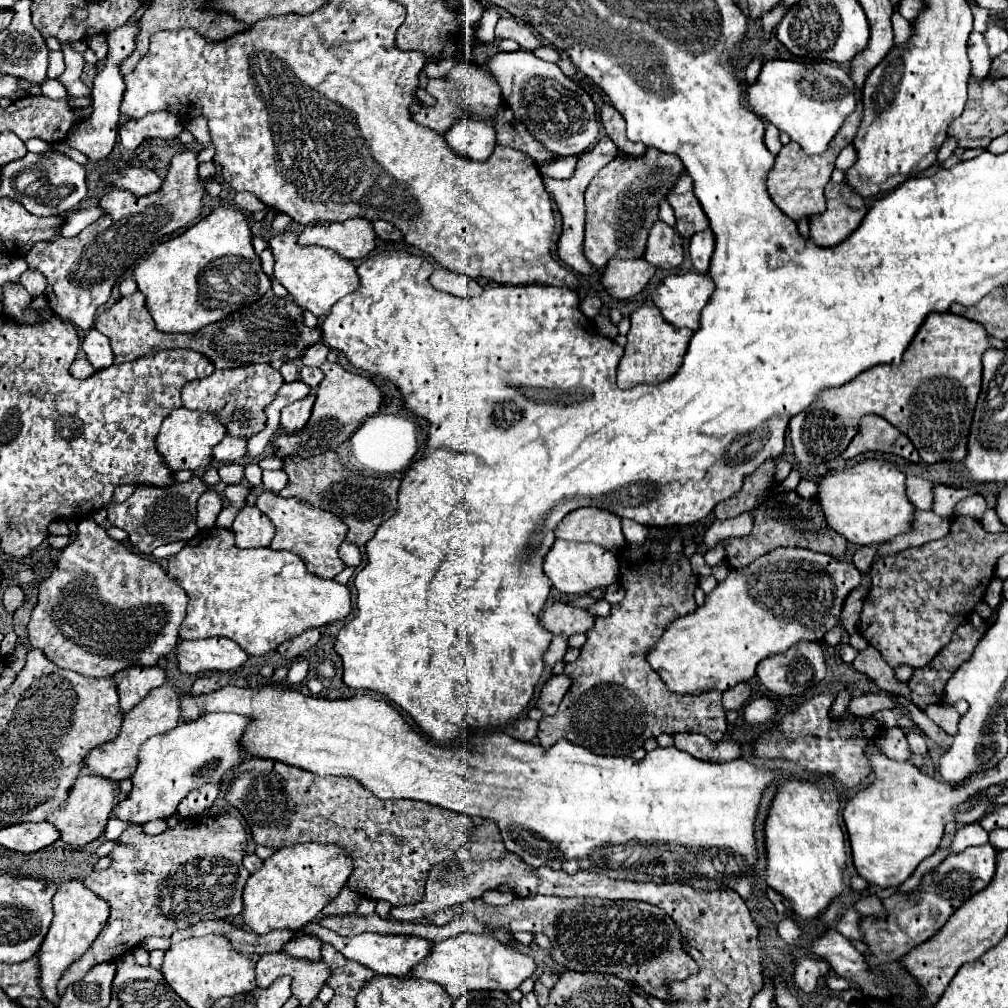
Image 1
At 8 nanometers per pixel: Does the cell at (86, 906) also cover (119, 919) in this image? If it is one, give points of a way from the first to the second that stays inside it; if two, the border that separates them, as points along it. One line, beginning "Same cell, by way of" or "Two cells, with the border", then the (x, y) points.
Two cells, with the border (75, 961), (88, 951), (92, 942), (107, 924), (111, 914), (108, 901), (92, 892), (89, 888), (86, 888), (83, 881)

